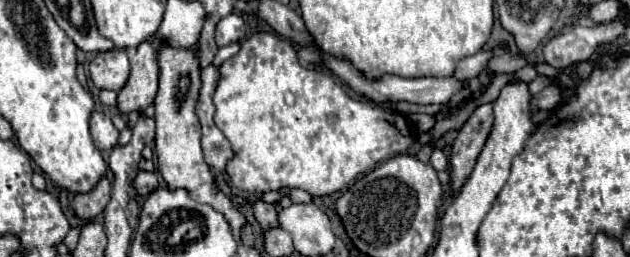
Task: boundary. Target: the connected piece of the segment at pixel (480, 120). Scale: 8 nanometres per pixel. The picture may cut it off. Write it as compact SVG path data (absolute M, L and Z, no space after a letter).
M487 103L477 107L469 121L461 127L451 151L451 173L449 173L451 193L459 193L459 189L471 175L477 157L485 145L485 139L491 131L491 125L493 125L493 105Z

